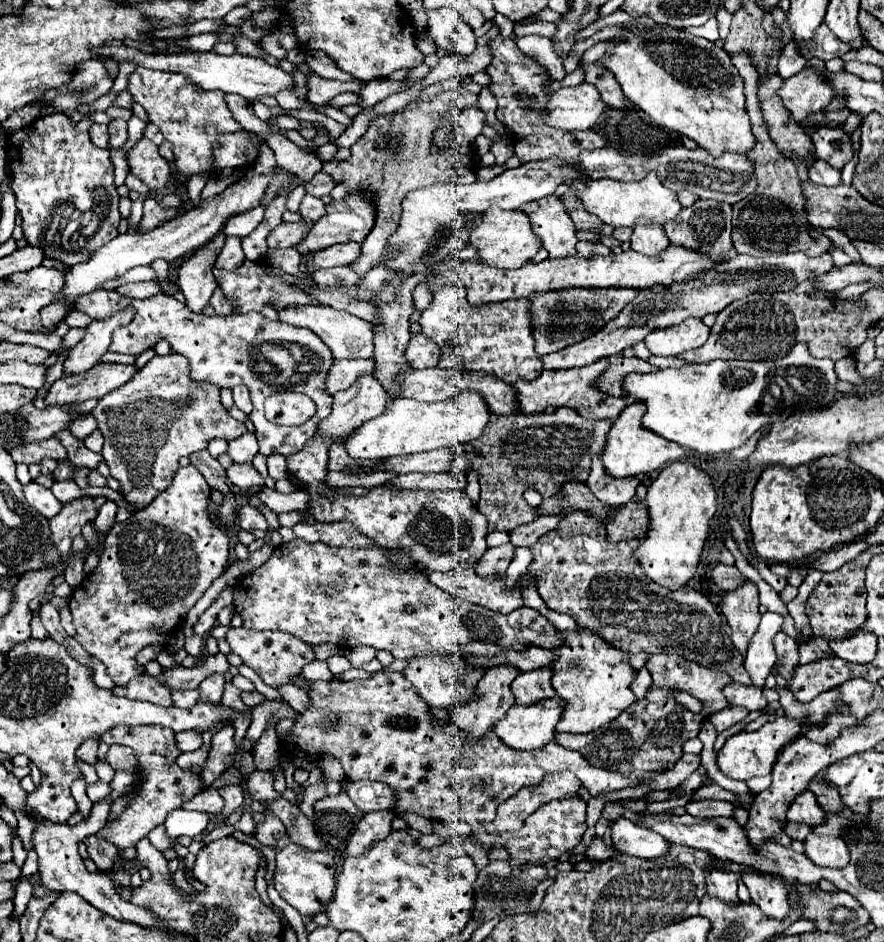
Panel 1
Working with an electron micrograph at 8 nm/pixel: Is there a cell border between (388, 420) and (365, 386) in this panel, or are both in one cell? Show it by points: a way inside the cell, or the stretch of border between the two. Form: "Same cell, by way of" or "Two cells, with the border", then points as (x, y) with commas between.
Two cells, with the border (349, 435), (364, 422), (380, 416), (384, 412), (389, 399)

